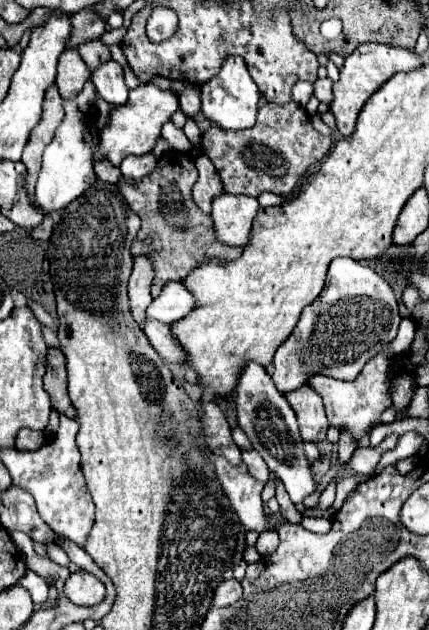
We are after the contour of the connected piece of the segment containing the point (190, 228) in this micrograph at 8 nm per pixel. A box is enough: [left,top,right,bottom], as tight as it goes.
[117,150,243,298]

